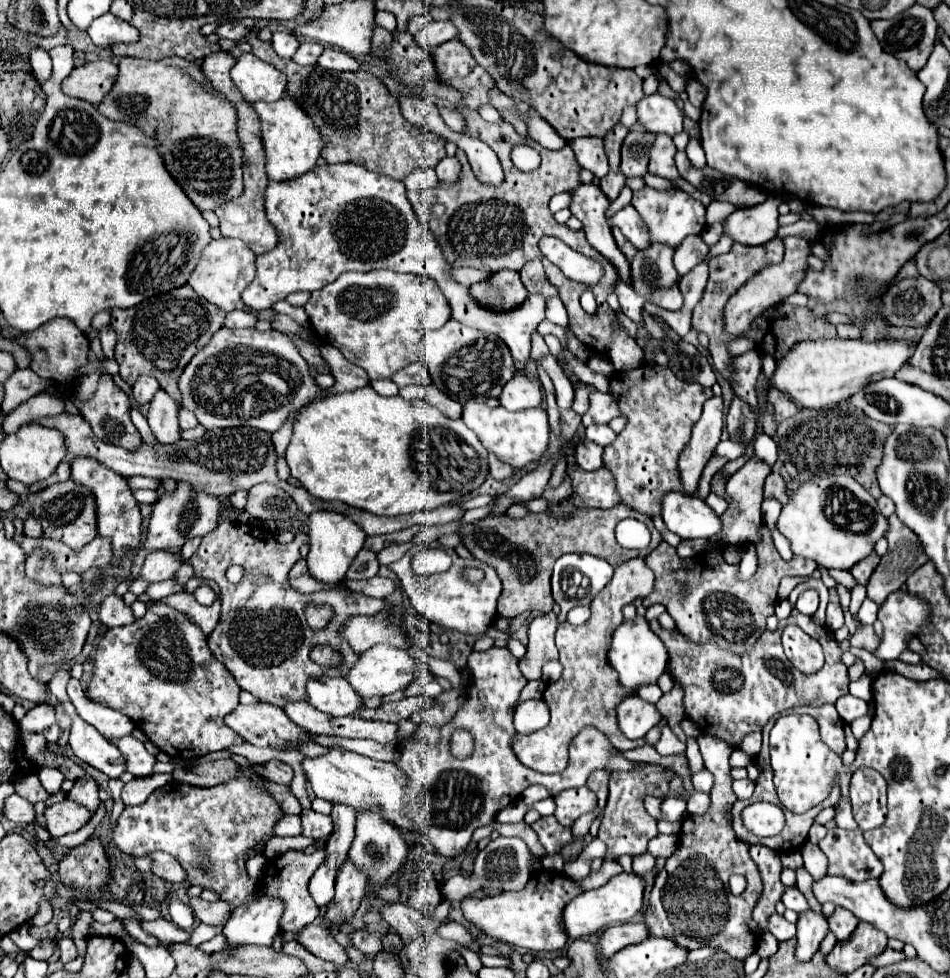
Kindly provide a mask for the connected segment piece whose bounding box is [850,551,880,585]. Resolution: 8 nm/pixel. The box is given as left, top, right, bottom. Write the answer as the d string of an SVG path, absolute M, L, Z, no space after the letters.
M872 551L866 559L862 559L862 561L858 561L852 569L850 569L850 573L852 573L852 577L858 581L858 583L862 583L862 585L866 585L868 583L868 579L870 579L870 575L872 575L872 571L874 571L874 567L878 565L878 561L880 561L880 557Z

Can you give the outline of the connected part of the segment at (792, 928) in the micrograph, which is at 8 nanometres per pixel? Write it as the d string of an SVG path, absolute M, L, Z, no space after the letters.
M772 915L770 919L768 919L768 931L778 939L778 941L788 941L788 939L792 939L794 935L796 935L796 925L792 925L792 923L788 923L782 915Z

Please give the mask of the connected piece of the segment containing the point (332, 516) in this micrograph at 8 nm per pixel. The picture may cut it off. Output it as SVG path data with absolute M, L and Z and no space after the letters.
M318 511L308 517L308 535L310 535L310 553L306 557L308 571L314 579L326 585L338 585L346 579L346 571L358 551L364 547L366 533L346 515L334 511Z

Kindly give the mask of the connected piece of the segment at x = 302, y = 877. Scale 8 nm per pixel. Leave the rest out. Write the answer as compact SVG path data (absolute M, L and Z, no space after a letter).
M326 845L318 847L318 849L316 849L314 853L310 853L310 855L304 855L302 851L288 851L288 853L276 857L276 859L270 863L270 867L268 867L268 871L266 871L266 877L264 877L264 881L262 881L262 887L264 887L264 891L266 891L268 895L280 897L280 899L286 903L284 915L282 915L282 919L280 919L280 927L282 927L284 933L288 933L288 931L298 931L300 927L310 925L310 923L318 917L320 909L318 909L318 905L314 903L314 899L310 897L310 893L308 893L308 881L310 881L310 877L314 875L314 871L320 867L320 863L324 863L324 861L326 861Z

